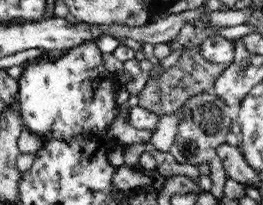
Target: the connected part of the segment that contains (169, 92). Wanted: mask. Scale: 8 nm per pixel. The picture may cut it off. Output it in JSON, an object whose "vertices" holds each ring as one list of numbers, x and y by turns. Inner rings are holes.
{"vertices":[[195,46,191,50,185,50,174,66,163,69,158,77,147,78,144,88,138,95,138,105,159,117,165,114,176,114,183,108,189,97,211,89,226,64,207,60,201,55,199,48,200,46]]}

